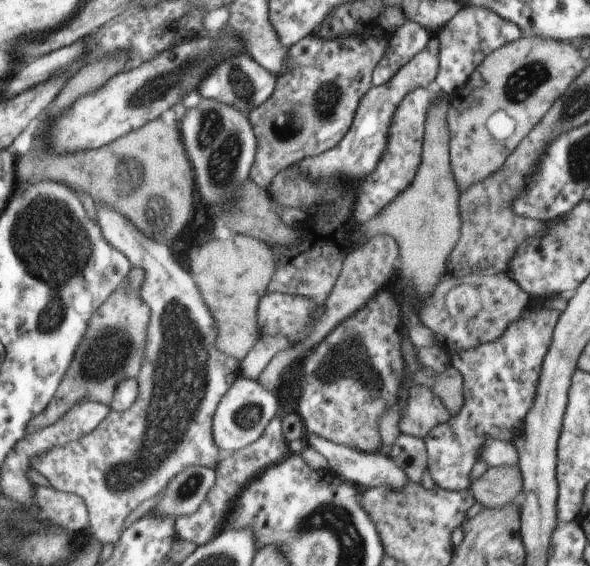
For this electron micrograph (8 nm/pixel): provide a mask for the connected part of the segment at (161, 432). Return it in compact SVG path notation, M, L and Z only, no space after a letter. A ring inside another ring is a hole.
M96 201L95 206L105 238L128 257L133 266L145 268L141 296L149 306L152 319L149 320L149 336L145 342L144 364L137 379L139 398L127 412L112 410L108 419L84 439L57 446L38 459L33 458L31 464L56 490L77 494L85 500L90 517L89 533L104 545L117 544L129 514L165 488L173 476L189 467L214 469L219 464L223 453L213 441L212 420L224 393L240 375L240 361L215 348L215 318L211 318L209 308L201 302L189 274L179 268L167 246L147 238L119 209Z

